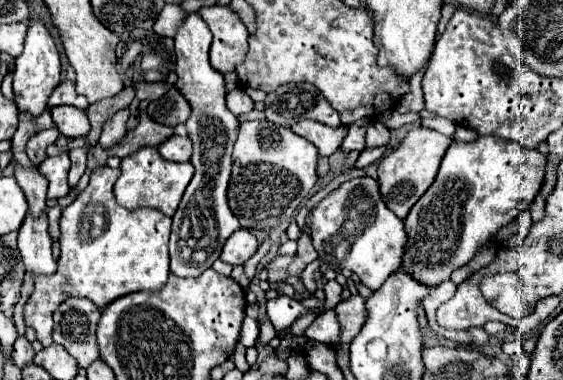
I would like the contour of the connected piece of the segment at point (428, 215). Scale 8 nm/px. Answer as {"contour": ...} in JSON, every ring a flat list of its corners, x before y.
{"contour":[[479,136,469,144,453,142,443,156,435,182,403,220,407,244,401,270,429,288,449,280,503,226,531,206,545,178,545,162,547,156,539,150,497,136]]}

